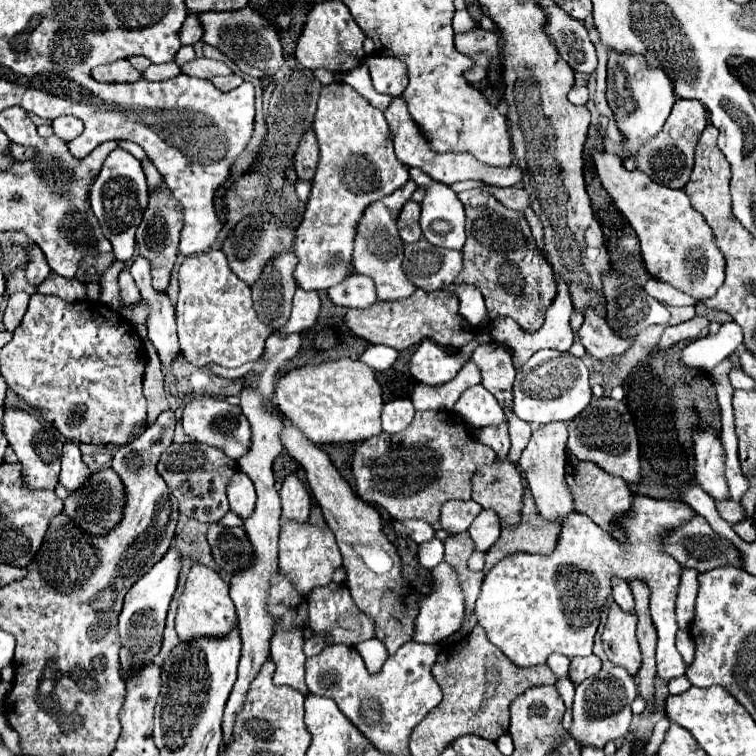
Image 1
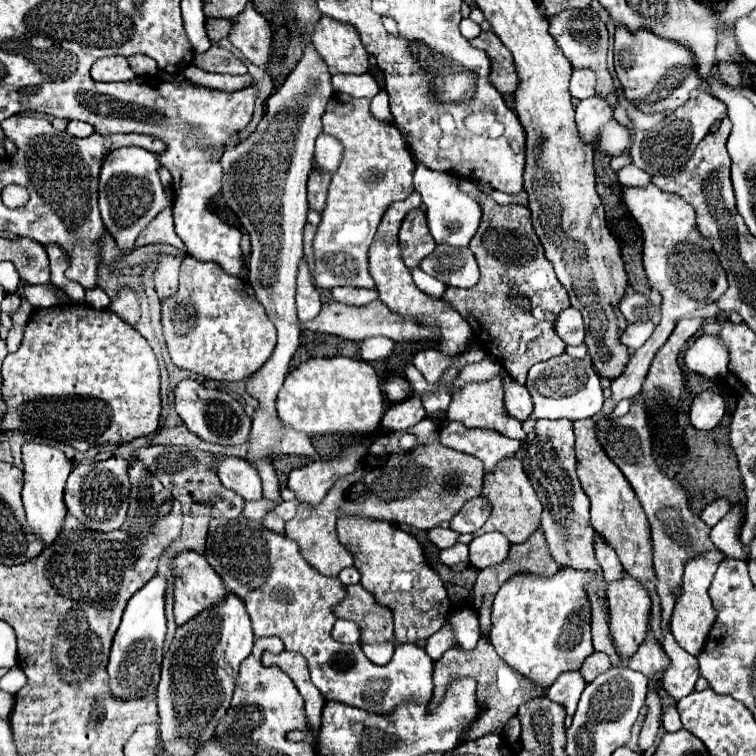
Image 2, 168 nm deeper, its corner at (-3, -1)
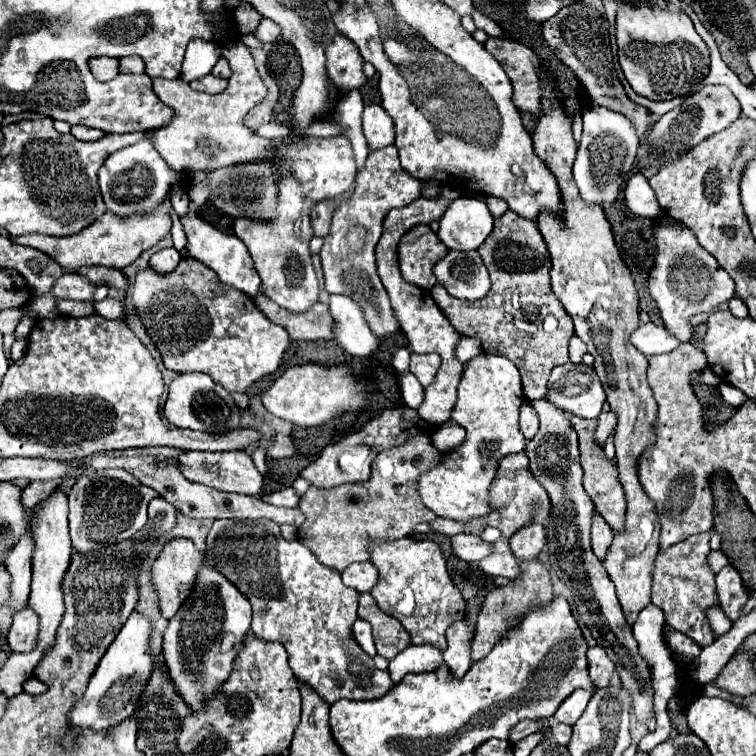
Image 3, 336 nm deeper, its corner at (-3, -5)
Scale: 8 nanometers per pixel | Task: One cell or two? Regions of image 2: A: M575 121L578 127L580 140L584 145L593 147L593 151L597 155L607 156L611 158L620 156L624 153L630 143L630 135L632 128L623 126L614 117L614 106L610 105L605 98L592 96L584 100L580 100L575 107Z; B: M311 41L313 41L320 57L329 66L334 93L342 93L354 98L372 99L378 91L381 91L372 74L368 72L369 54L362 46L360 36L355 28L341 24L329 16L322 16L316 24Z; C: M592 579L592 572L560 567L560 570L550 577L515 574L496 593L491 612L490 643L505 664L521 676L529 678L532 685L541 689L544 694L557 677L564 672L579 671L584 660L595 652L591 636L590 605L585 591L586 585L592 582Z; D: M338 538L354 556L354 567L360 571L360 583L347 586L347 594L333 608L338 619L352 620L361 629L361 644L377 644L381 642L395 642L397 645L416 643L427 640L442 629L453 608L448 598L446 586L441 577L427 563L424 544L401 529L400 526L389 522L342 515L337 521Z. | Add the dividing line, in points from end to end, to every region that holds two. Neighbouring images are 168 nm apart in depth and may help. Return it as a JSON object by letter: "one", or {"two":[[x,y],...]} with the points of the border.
{"A":"one","B":{"two":[[367,71],[359,74],[336,73],[332,75]]},"C":"one","D":{"two":[[360,582],[381,605],[391,611],[395,641]]}}

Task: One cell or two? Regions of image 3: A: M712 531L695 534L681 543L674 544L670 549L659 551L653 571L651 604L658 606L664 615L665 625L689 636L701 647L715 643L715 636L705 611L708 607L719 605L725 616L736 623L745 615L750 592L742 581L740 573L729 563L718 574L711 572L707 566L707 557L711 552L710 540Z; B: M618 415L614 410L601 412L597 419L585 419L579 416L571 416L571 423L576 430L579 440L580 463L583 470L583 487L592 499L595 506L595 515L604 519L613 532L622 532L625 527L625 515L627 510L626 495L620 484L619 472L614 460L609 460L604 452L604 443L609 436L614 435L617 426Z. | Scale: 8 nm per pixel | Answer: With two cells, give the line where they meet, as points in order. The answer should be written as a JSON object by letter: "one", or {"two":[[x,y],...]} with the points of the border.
{"A":{"two":[[715,574],[715,593],[719,604]]},"B":{"two":[[597,419],[594,437],[602,445]]}}

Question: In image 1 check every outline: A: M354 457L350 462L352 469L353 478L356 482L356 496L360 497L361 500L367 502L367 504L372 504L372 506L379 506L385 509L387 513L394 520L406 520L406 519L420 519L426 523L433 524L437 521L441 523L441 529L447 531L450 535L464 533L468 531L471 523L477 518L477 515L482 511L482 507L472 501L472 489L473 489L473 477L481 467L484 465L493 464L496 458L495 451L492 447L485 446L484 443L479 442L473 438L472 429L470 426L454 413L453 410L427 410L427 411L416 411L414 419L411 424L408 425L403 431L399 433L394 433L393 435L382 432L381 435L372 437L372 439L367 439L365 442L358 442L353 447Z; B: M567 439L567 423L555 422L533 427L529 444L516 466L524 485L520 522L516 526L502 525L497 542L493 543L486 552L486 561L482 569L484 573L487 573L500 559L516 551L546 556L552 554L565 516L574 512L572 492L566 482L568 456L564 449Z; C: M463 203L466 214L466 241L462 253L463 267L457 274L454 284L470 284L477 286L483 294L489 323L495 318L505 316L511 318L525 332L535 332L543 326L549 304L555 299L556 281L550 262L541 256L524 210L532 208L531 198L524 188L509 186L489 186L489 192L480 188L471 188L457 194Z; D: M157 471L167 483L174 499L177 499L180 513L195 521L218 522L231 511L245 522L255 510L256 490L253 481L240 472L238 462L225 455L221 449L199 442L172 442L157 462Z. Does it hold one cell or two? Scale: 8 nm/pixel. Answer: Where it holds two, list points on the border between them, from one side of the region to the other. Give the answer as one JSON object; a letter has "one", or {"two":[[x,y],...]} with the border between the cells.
{"A":{"two":[[471,500],[448,500],[439,509],[438,520]]},"B":{"two":[[517,465],[524,475],[536,510],[547,521],[557,521],[560,524]]},"C":{"two":[[489,192],[505,206],[523,213]]},"D":{"two":[[239,472],[229,480],[226,486],[226,497],[230,510]]}}

